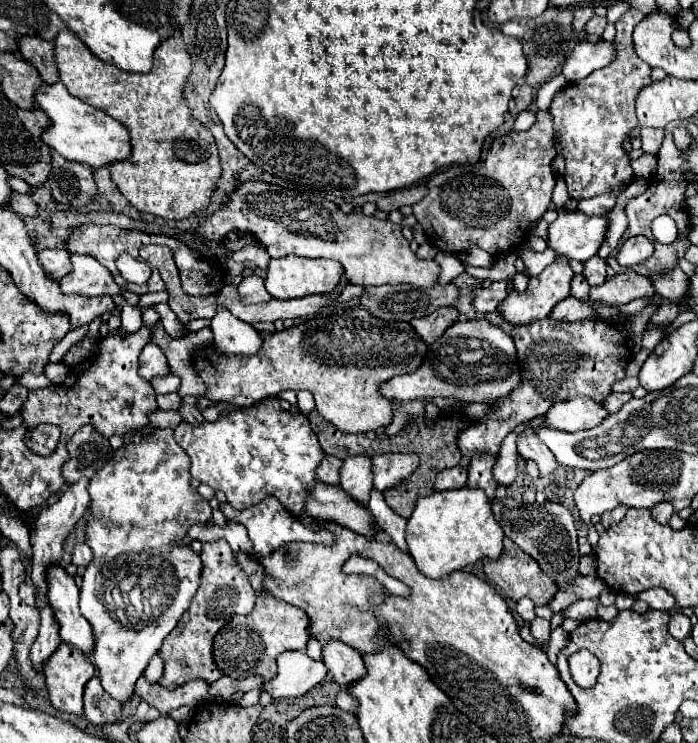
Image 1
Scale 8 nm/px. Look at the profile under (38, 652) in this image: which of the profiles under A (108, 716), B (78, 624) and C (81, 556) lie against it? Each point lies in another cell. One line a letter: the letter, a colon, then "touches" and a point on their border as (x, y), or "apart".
A: apart
B: touches (56, 619)
C: apart

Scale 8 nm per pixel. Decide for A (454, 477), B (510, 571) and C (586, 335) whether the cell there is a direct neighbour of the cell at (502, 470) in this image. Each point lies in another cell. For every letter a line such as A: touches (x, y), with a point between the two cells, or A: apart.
A: apart
B: apart
C: touches (500, 445)

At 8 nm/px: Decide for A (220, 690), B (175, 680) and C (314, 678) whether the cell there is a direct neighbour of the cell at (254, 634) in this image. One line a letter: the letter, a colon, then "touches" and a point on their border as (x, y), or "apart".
A: touches (244, 678)
B: touches (222, 628)
C: touches (277, 663)

